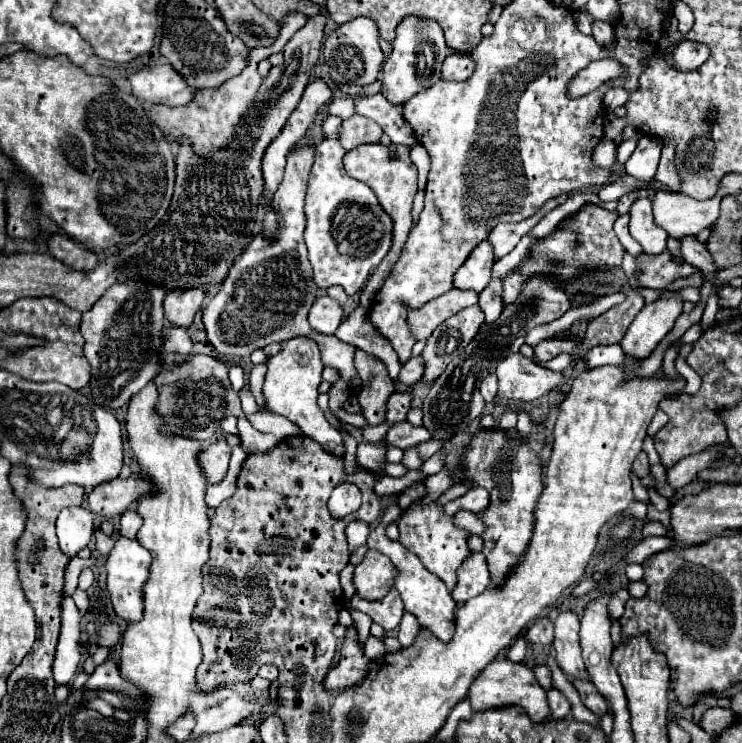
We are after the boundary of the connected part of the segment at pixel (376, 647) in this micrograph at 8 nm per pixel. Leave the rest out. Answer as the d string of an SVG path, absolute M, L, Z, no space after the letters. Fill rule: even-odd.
M370 635L364 643L364 652L370 660L374 660L385 655L384 653L386 650L384 641Z

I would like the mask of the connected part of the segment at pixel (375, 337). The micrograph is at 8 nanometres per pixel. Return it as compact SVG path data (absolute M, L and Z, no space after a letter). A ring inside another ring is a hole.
M356 307L354 313L340 323L334 335L342 341L352 341L358 349L382 359L390 373L390 379L398 379L398 371L400 371L398 357L392 351L392 345L370 325L366 307Z

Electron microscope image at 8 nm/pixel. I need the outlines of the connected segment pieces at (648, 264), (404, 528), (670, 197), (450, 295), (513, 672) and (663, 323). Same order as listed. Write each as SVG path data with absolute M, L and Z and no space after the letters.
M668 251L660 255L638 255L638 281L642 287L652 287L652 289L664 289L672 281L680 277L690 277L698 273L696 267L688 263L674 263L672 255Z
M436 501L424 505L424 503L412 503L408 509L402 511L398 519L398 529L400 529L400 539L408 551L420 557L426 569L430 569L434 575L438 575L446 587L452 591L456 585L456 571L464 563L464 559L470 555L468 551L468 537L470 531L456 527L454 517L448 517L444 513L444 507L438 505Z
M656 191L652 203L654 203L654 221L674 239L686 237L686 235L698 235L702 229L708 229L716 223L720 215L720 199L722 195L716 195L714 199L696 201L690 199L684 193L668 193L668 191Z
M450 289L446 295L440 299L434 299L426 303L420 309L412 309L408 315L408 325L410 331L416 339L428 339L432 331L446 321L450 315L462 311L464 307L476 305L478 303L478 293L476 291L458 291Z
M508 659L502 661L492 661L472 683L470 687L470 703L472 709L482 713L488 709L498 709L498 707L506 707L506 705L518 705L524 707L530 715L530 719L544 723L546 719L552 719L550 715L550 707L548 707L548 699L546 699L546 691L540 687L540 683L534 677L534 671L528 669L522 663L512 663Z
M672 293L644 305L620 341L624 355L634 355L636 359L650 357L656 345L672 331L674 321L682 313L682 303L684 299Z

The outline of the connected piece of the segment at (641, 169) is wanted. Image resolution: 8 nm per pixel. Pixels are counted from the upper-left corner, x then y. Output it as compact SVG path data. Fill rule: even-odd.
M644 135L632 157L626 161L626 173L640 179L640 181L650 181L654 179L656 175L656 169L658 169L658 161L660 161L660 151L662 151L662 139L654 139L654 137L648 137Z

